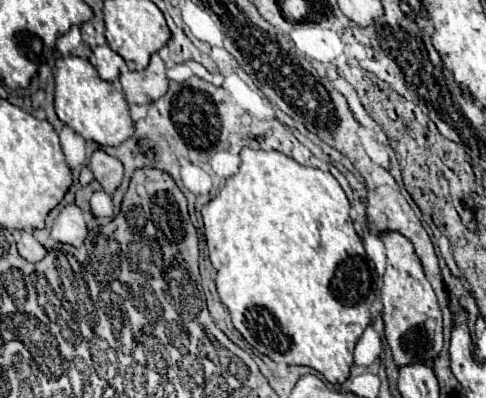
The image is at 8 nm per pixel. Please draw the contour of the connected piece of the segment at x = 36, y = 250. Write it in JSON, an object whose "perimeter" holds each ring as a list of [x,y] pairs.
{"perimeter":[[[21,230],[19,232],[17,248],[19,248],[19,254],[29,262],[39,262],[47,256],[47,248],[35,240],[31,230]]]}

